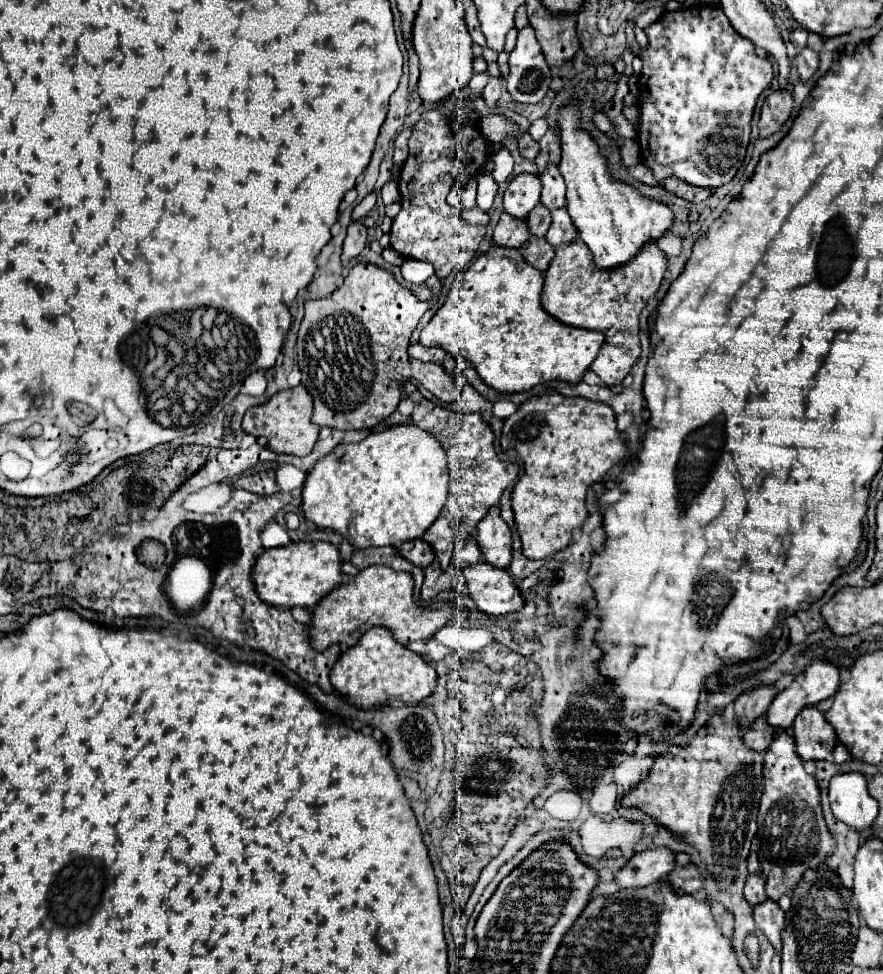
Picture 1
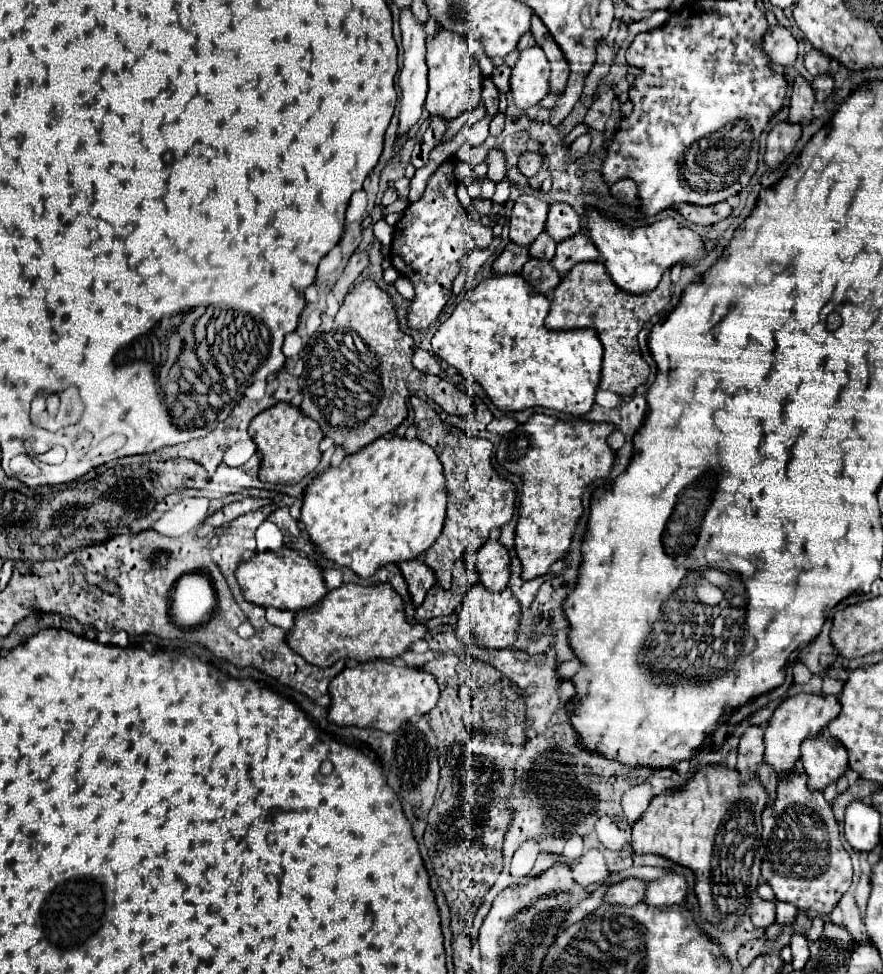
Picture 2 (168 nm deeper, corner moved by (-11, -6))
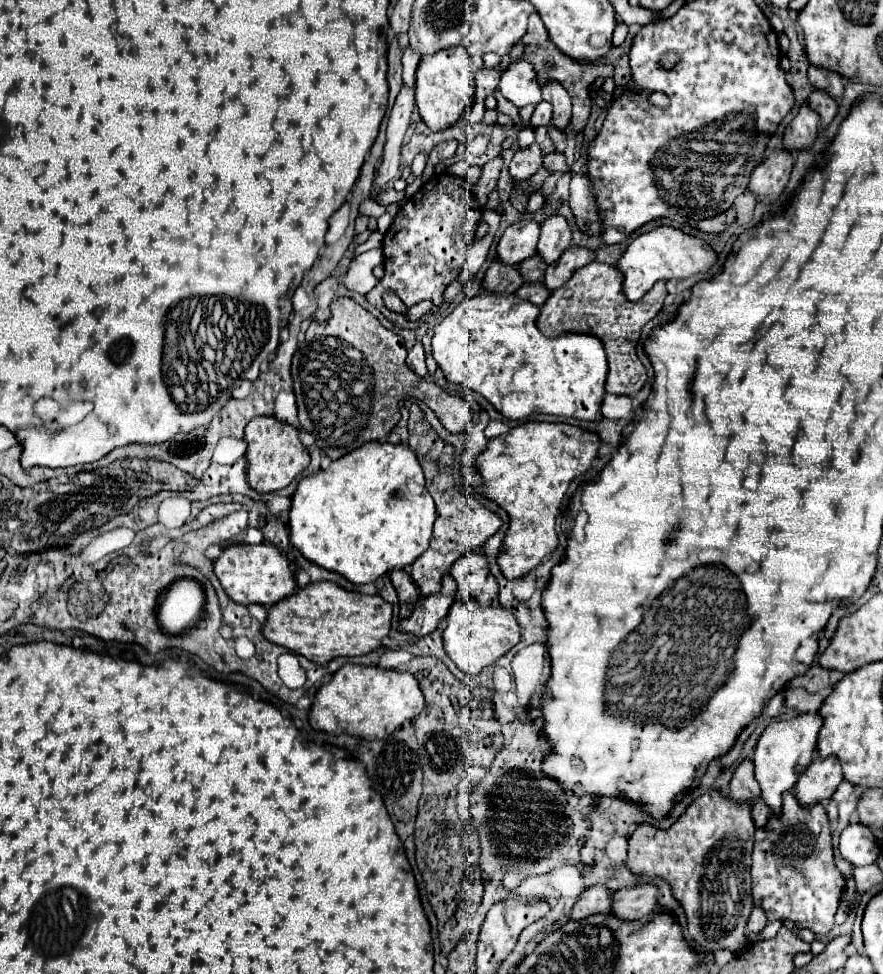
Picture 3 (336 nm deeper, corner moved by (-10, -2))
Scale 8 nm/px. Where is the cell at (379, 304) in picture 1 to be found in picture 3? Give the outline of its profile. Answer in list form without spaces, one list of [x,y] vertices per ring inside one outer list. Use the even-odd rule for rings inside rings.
[[[349,296],[333,300],[329,320],[313,320],[309,324],[301,352],[297,350],[293,356],[293,390],[301,428],[317,438],[317,446],[331,460],[349,454],[365,442],[385,442],[401,418],[399,400],[405,396],[423,400],[449,432],[463,432],[467,428],[473,418],[467,402],[417,376],[405,358],[407,350],[403,338],[387,330]]]

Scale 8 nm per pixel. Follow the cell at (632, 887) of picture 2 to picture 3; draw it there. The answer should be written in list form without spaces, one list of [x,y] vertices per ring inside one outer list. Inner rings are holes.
[[[601,884],[597,886],[591,886],[589,890],[585,890],[577,904],[573,906],[571,910],[571,918],[587,918],[591,914],[599,914],[599,912],[609,912],[611,910],[611,904],[613,904],[613,892]]]

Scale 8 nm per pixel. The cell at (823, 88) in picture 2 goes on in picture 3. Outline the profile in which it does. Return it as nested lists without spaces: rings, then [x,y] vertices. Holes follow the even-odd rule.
[[[813,88],[811,96],[809,96],[809,106],[821,116],[821,126],[825,128],[833,116],[837,114],[837,100],[833,96],[827,96],[825,92]]]

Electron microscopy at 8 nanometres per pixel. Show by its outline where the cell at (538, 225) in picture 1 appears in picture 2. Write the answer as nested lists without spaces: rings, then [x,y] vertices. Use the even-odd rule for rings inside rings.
[[[542,232],[542,234],[538,236],[538,240],[536,240],[534,244],[530,244],[528,252],[530,252],[532,258],[552,260],[552,258],[554,258],[554,252],[556,252],[556,242],[554,242],[546,232]]]

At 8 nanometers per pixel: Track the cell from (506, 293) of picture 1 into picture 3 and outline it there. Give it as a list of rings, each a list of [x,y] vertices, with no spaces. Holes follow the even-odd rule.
[[[489,292],[465,298],[441,324],[435,326],[431,342],[433,358],[445,372],[447,382],[479,392],[505,418],[521,420],[529,414],[555,414],[579,420],[599,420],[601,400],[605,394],[603,386],[607,380],[607,358],[601,340],[597,336],[577,332],[547,338],[535,326],[539,312],[539,306],[529,300],[521,300],[515,294]]]

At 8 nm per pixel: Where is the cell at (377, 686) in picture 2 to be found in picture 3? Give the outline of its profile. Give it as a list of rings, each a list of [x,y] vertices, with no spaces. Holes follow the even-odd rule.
[[[345,664],[333,678],[321,686],[309,710],[309,724],[329,734],[347,732],[351,736],[385,738],[393,734],[405,720],[413,720],[425,708],[425,698],[415,676],[409,672],[387,670],[379,666]]]

